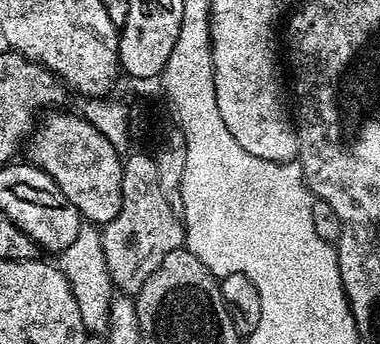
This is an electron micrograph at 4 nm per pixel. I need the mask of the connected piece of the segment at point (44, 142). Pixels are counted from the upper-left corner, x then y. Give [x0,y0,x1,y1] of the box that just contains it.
[25,112,123,224]

